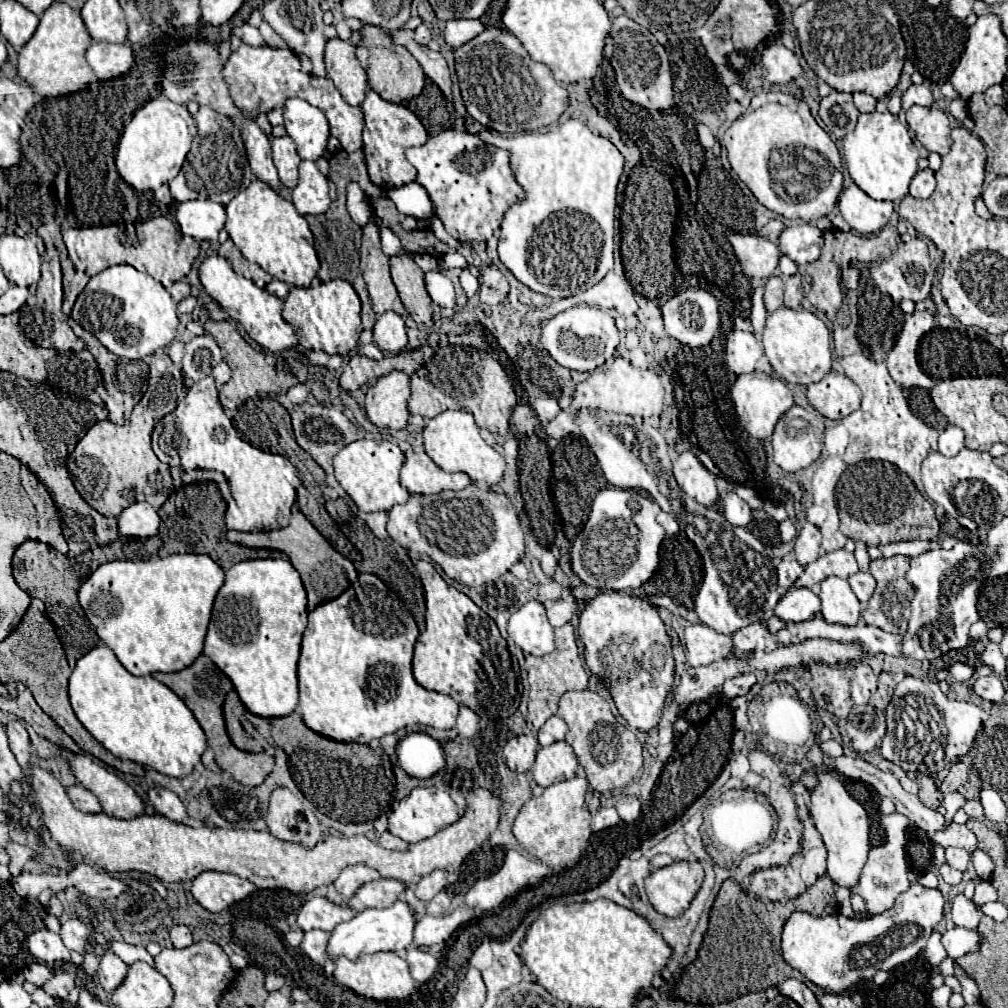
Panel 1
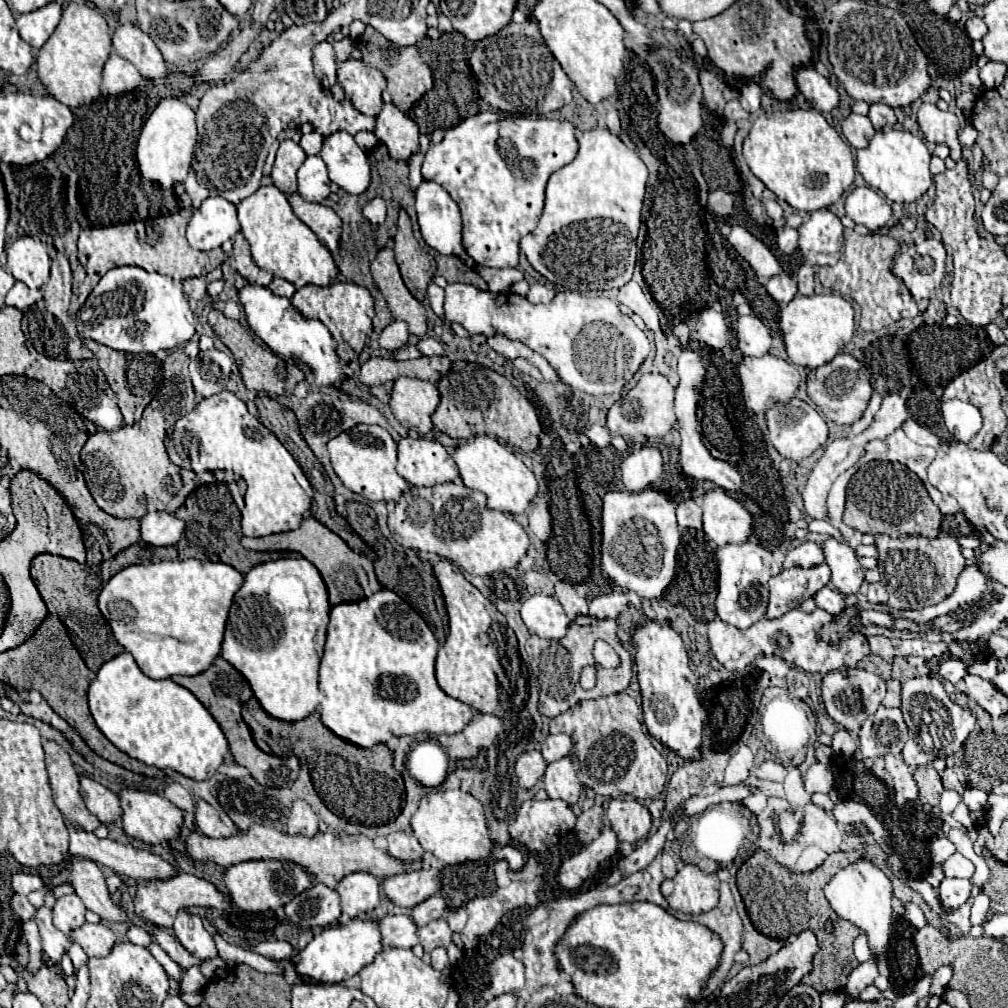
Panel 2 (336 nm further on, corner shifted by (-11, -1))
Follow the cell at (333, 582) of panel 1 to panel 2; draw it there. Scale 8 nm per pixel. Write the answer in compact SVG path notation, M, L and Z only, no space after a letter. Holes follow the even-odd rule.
M305 518L305 520L301 522L301 526L299 526L297 530L293 530L293 532L271 534L271 536L263 536L263 538L247 538L247 536L243 536L243 538L241 538L241 544L243 544L243 548L247 548L247 550L269 550L269 552L273 552L273 550L293 550L293 552L303 554L303 556L305 556L311 564L315 564L317 570L321 572L321 576L323 576L323 580L325 580L325 586L327 586L327 590L329 590L329 602L331 602L331 606L343 604L343 602L357 602L357 600L363 598L363 592L366 597L370 597L373 595L373 592L379 592L379 590L381 590L381 584L379 584L377 578L375 578L371 560L367 557L361 557L361 563L347 564L347 562L343 560L343 550L349 550L349 546L347 546L337 534L333 534L329 528L325 528L325 526L323 526L319 520L315 520L315 518ZM367 564L369 564L369 566L367 566L369 570L367 570L366 573L361 565ZM355 574L357 578L355 578ZM361 587L363 590L361 590ZM371 590L373 590L373 592Z

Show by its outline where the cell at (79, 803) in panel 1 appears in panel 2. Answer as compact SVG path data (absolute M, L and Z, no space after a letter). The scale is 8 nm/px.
M81 778L81 794L87 804L87 810L95 814L103 824L109 824L121 818L121 806L119 806L117 794L107 790L103 784L91 778Z

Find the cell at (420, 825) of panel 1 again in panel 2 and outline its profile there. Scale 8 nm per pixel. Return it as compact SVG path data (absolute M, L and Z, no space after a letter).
M445 790L445 792L431 792L421 798L417 812L411 818L411 828L423 850L431 852L437 860L445 864L459 864L465 860L481 860L481 858L501 858L507 860L511 870L521 870L525 866L525 856L513 848L503 846L495 848L483 814L483 804L475 800L471 794L463 794L461 790Z

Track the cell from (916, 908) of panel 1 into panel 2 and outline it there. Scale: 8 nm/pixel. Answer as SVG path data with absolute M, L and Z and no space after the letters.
M945 878L939 890L941 890L941 900L949 900L951 908L959 908L969 900L971 882L961 878Z

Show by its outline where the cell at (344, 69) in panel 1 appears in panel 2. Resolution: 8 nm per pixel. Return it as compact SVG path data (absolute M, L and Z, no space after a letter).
M349 58L337 66L337 82L361 114L379 114L383 106L381 92L385 88L385 76L379 70L371 68L363 60Z

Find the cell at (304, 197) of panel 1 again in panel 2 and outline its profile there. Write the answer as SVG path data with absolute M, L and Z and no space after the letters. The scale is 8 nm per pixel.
M307 156L307 160L301 164L297 172L297 184L297 192L307 202L323 202L331 194L325 162L319 156Z

